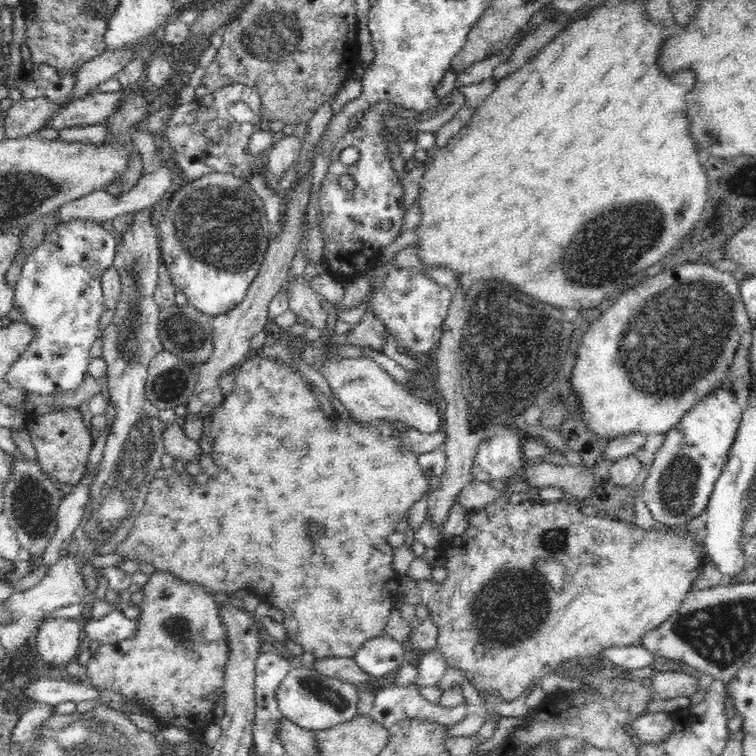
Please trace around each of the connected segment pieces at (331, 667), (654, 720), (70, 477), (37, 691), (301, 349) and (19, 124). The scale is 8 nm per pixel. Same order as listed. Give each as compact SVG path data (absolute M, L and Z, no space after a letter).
M352 657L316 658L310 667L324 676L336 677L354 686L362 686L367 680L370 680L370 674L366 674Z
M644 713L638 715L628 726L630 732L635 733L642 743L657 743L666 740L673 733L674 717L670 713Z
M79 408L63 409L44 415L26 415L25 429L36 449L37 460L56 482L76 485L82 480L94 442Z
M55 678L35 679L27 683L22 696L32 698L33 702L40 704L57 705L61 702L75 702L81 708L105 700L93 685Z
M302 341L296 347L290 348L290 358L294 358L296 354L304 364L309 364L311 368L322 374L328 380L331 392L358 423L368 425L368 422L377 419L400 421L406 423L410 428L428 434L436 434L444 428L444 417L437 410L435 403L428 404L415 394L408 392L403 384L390 377L386 370L382 369L374 360L364 356L329 358L322 354L322 350L323 348L320 346L314 348Z
M44 97L22 98L6 105L7 114L3 125L6 139L34 136L61 110L56 107L56 103Z

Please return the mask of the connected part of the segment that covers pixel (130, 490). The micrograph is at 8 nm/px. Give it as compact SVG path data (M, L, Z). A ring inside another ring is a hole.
M149 209L133 212L131 225L118 238L117 249L113 258L114 268L122 279L122 294L120 302L116 304L115 316L110 326L103 332L103 354L102 359L106 361L107 370L105 377L108 381L108 394L111 404L116 407L116 416L112 422L112 428L106 444L102 459L99 461L95 479L89 490L89 501L85 508L82 520L77 530L71 534L71 549L80 553L88 562L96 555L113 554L117 552L118 544L122 544L130 530L133 522L138 518L145 505L146 495L150 490L150 483L161 468L162 456L165 448L162 442L162 432L165 428L159 420L158 408L155 408L148 400L145 386L148 376L149 364L160 352L164 351L162 339L160 339L160 310L161 307L154 301L154 292L158 287L159 271L161 266L161 250L159 233L152 223L152 214Z

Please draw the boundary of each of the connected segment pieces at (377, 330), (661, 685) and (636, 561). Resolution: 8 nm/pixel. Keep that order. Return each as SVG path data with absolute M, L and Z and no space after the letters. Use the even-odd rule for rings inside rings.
M371 312L362 315L358 324L353 326L352 332L346 335L329 335L331 343L338 345L353 345L359 347L370 347L384 354L384 324Z
M660 671L649 677L652 683L653 698L656 700L668 700L676 696L690 696L694 694L698 684L705 683L708 686L708 679L696 679L684 672Z
M498 497L479 510L468 510L468 526L466 530L453 541L458 548L453 552L440 552L446 568L447 577L440 583L431 580L415 580L408 574L399 578L400 586L397 586L397 598L403 598L408 604L424 604L428 607L432 622L438 626L437 649L444 655L450 668L458 668L464 672L464 676L474 685L474 688L482 694L495 692L503 702L512 702L520 698L524 692L530 692L549 672L561 672L576 658L590 658L598 656L612 646L638 646L640 640L654 628L658 628L662 622L666 622L681 605L682 600L692 588L692 583L699 577L706 546L704 542L697 542L689 532L676 534L670 528L665 530L640 529L635 524L624 521L616 521L602 514L594 514L587 510L578 510L574 504L562 500L548 502L528 500L521 503L504 501ZM536 560L550 560L561 562L565 568L564 584L557 591L544 579L544 575L536 569Z

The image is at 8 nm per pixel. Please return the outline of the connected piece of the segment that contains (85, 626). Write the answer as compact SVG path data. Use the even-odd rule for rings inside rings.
M116 609L99 620L89 618L81 621L81 625L85 643L91 643L94 647L107 647L129 639L135 633L139 622L128 619L122 611Z

